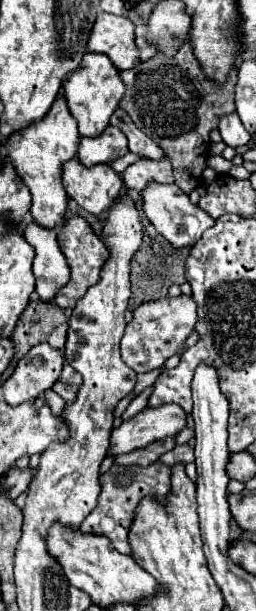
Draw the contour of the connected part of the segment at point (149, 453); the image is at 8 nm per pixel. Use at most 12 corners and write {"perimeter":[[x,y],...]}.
{"perimeter":[[174,439],[154,441],[116,457],[116,465],[148,467],[174,447]]}

